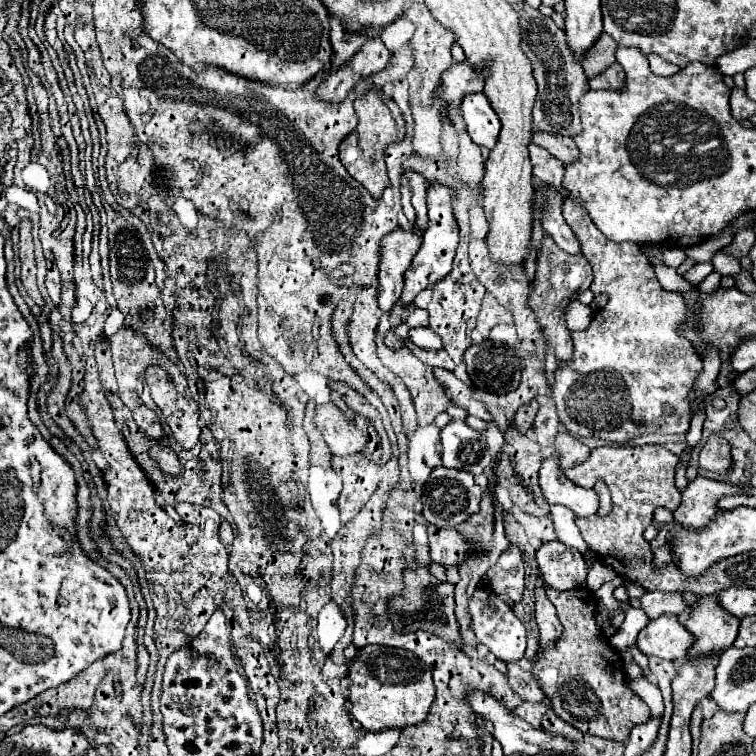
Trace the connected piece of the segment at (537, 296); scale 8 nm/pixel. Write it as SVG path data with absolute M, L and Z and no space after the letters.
M544 235L542 251L540 251L540 257L536 263L536 279L532 283L532 297L530 297L528 305L536 311L538 321L542 325L544 333L548 335L548 343L550 343L556 359L560 359L560 361L566 361L572 357L570 331L566 329L566 325L560 325L562 323L560 315L562 315L564 307L568 305L568 301L576 299L580 291L586 291L590 287L590 283L592 283L592 269L586 263L586 259L560 251L556 247L556 243L548 235Z

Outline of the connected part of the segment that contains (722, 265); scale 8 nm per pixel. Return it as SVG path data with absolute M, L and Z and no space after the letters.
M720 251L716 252L716 255L714 255L712 264L714 270L722 276L735 277L741 271L740 262L736 258L730 255L724 255L724 253Z

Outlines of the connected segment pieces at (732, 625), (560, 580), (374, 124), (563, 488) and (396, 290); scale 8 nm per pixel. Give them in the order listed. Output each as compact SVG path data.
M698 597L698 605L690 611L686 619L686 629L694 635L694 645L688 649L686 659L704 659L704 657L720 657L722 651L732 647L740 619L724 611L716 597Z
M546 541L536 553L536 561L542 573L542 579L548 587L558 591L568 591L584 587L584 557L578 549L568 547L560 541Z
M370 89L364 97L356 99L354 109L360 121L356 131L342 141L340 161L346 167L346 171L374 195L374 199L380 199L384 189L390 185L386 175L386 163L384 163L386 149L392 143L400 143L400 139L406 137L406 127L404 127L406 123L398 105L378 89Z
M556 455L546 459L540 469L540 489L544 493L544 499L554 505L564 505L574 511L576 517L580 515L594 515L598 511L598 495L594 489L578 487L570 483L564 475L564 471L558 467Z
M394 231L382 239L382 261L378 271L378 305L382 313L390 313L404 287L404 271L416 255L422 239L414 231Z

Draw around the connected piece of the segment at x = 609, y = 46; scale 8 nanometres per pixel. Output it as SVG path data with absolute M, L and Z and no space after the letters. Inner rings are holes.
M602 33L600 39L596 41L596 45L588 51L588 55L582 61L584 73L588 79L600 75L602 71L606 71L606 67L610 67L610 63L616 61L616 49L618 45L614 43L614 39L610 39L610 35Z

